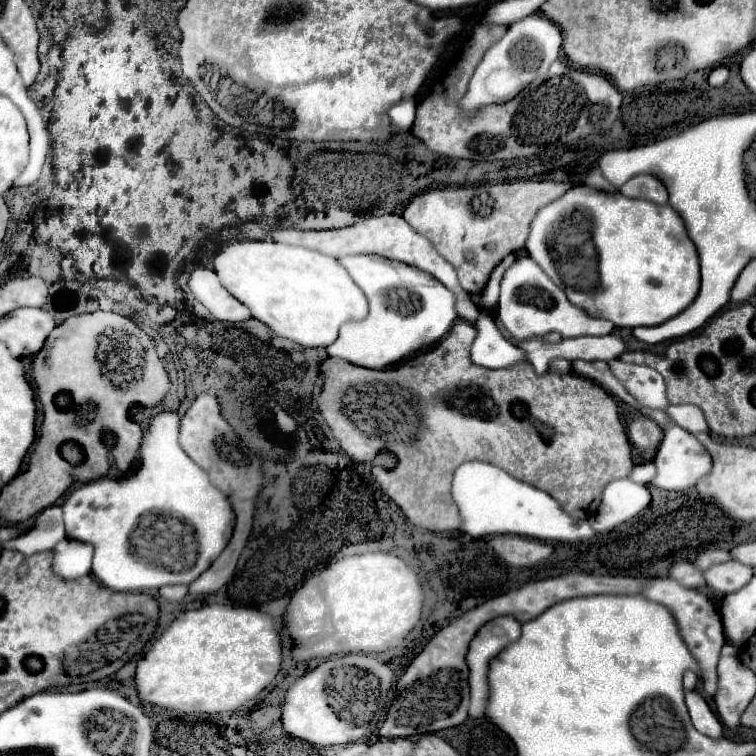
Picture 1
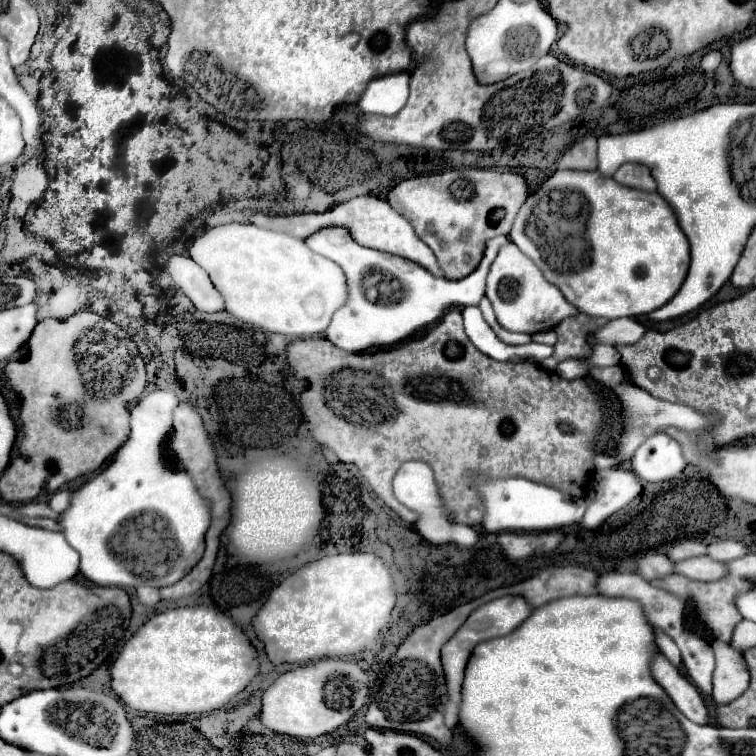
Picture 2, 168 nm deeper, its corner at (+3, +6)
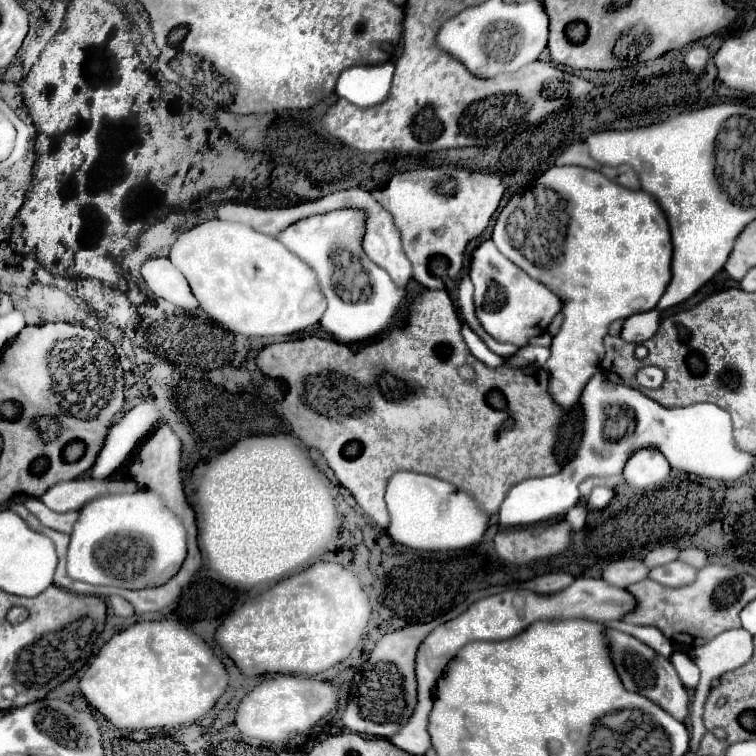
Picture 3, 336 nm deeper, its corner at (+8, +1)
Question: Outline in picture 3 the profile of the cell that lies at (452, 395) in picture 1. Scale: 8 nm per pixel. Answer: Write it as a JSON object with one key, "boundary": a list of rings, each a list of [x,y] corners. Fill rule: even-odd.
{"boundary":[[[428,290],[424,294],[420,294],[412,306],[410,306],[410,318],[406,322],[404,328],[400,330],[392,330],[390,334],[386,334],[384,338],[372,342],[370,346],[364,346],[362,350],[358,352],[352,352],[348,346],[340,346],[338,342],[334,340],[322,340],[322,338],[302,338],[302,340],[288,340],[288,342],[276,342],[276,344],[270,344],[266,346],[260,354],[258,354],[258,366],[260,370],[270,376],[270,378],[280,378],[280,380],[286,380],[288,384],[288,396],[284,398],[282,402],[282,412],[284,412],[284,418],[290,422],[292,426],[292,432],[308,446],[308,448],[318,448],[322,452],[322,456],[326,458],[328,466],[334,470],[338,482],[348,488],[352,492],[352,496],[356,498],[356,502],[360,504],[360,508],[366,512],[366,516],[370,516],[378,526],[382,528],[388,528],[390,524],[390,514],[386,510],[386,502],[384,502],[384,490],[386,490],[386,482],[388,478],[398,472],[398,470],[412,470],[412,472],[422,472],[422,474],[430,474],[430,476],[436,476],[440,480],[446,480],[450,484],[454,484],[458,490],[466,492],[468,496],[472,494],[472,498],[478,502],[480,510],[488,516],[494,516],[504,500],[504,496],[508,494],[508,490],[522,482],[522,480],[528,480],[528,478],[536,478],[536,476],[550,476],[550,474],[558,474],[562,468],[554,456],[554,446],[556,446],[556,440],[558,440],[558,428],[562,424],[562,418],[564,418],[564,410],[552,400],[552,396],[548,394],[548,374],[546,370],[542,368],[510,368],[510,366],[500,366],[500,368],[488,368],[486,364],[482,364],[480,360],[476,360],[462,334],[460,334],[460,318],[458,318],[458,310],[454,306],[454,302],[450,300],[450,296],[446,294],[446,290]],[[464,364],[470,364],[474,370],[476,370],[476,380],[470,382],[470,380],[464,380],[458,376],[458,368],[464,366]],[[348,442],[358,442],[362,446],[360,450],[360,456],[348,460],[344,458],[342,454],[342,448],[348,444]]]}

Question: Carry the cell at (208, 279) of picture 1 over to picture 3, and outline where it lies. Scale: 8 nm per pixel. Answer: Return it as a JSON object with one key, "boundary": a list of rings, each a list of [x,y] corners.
{"boundary":[[[154,258],[142,266],[142,276],[150,294],[164,298],[184,310],[198,310],[200,302],[192,294],[188,280],[184,274],[168,260],[168,258]]]}

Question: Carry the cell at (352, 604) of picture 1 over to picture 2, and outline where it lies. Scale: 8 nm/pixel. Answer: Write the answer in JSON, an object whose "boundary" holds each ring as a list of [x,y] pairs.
{"boundary":[[[339,553],[339,555],[327,555],[323,559],[317,559],[313,563],[307,563],[303,565],[301,569],[297,569],[291,577],[287,577],[281,585],[277,585],[275,589],[271,589],[267,601],[263,603],[263,607],[257,611],[257,615],[253,617],[251,625],[255,629],[255,635],[257,639],[265,645],[265,655],[271,663],[279,665],[279,663],[309,663],[309,661],[317,661],[317,659],[339,659],[339,657],[349,657],[349,655],[357,655],[357,653],[363,653],[367,649],[373,647],[379,631],[389,623],[389,617],[391,617],[391,609],[395,607],[395,585],[393,585],[393,579],[391,579],[391,571],[389,567],[373,553]]]}

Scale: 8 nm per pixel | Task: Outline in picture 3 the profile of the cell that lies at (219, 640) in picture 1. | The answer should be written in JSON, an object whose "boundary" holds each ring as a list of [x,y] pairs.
{"boundary":[[[176,618],[136,622],[120,634],[112,636],[112,640],[100,648],[98,656],[94,656],[90,668],[80,678],[80,690],[84,698],[96,706],[112,724],[130,730],[192,724],[204,718],[216,706],[228,684],[230,674],[222,662],[222,656],[216,656],[214,648],[204,642],[202,636],[198,636],[192,628],[188,628],[188,624]]]}

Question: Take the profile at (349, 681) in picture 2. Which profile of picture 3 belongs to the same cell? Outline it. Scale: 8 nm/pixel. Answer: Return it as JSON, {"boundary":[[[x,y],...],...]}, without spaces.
{"boundary":[[[288,674],[262,680],[238,706],[236,728],[248,738],[258,738],[270,744],[284,744],[298,734],[308,734],[318,720],[334,714],[340,702],[340,686],[328,680]]]}

